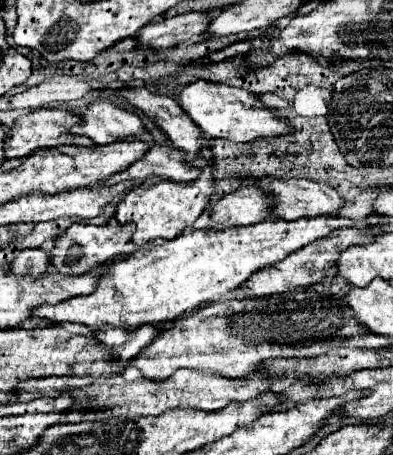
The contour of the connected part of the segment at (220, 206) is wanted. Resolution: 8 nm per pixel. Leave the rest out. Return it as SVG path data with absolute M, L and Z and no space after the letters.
M242 185L238 191L224 195L210 207L210 229L228 229L238 225L254 225L270 217L272 199L254 185Z

